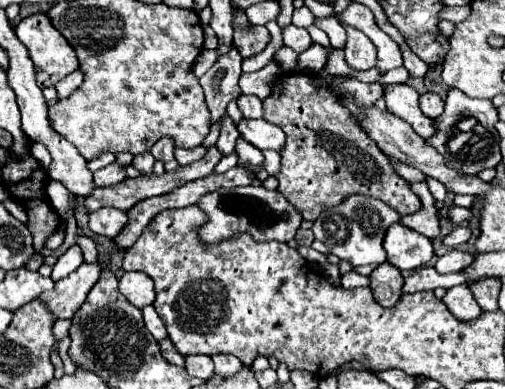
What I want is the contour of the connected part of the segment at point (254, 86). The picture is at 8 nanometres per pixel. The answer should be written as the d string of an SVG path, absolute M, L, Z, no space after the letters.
M270 62L268 66L264 66L262 70L258 72L252 72L252 74L242 74L240 76L240 88L244 94L256 94L260 100L264 100L270 90L272 90L272 84L276 82L276 78L280 76L280 68Z

